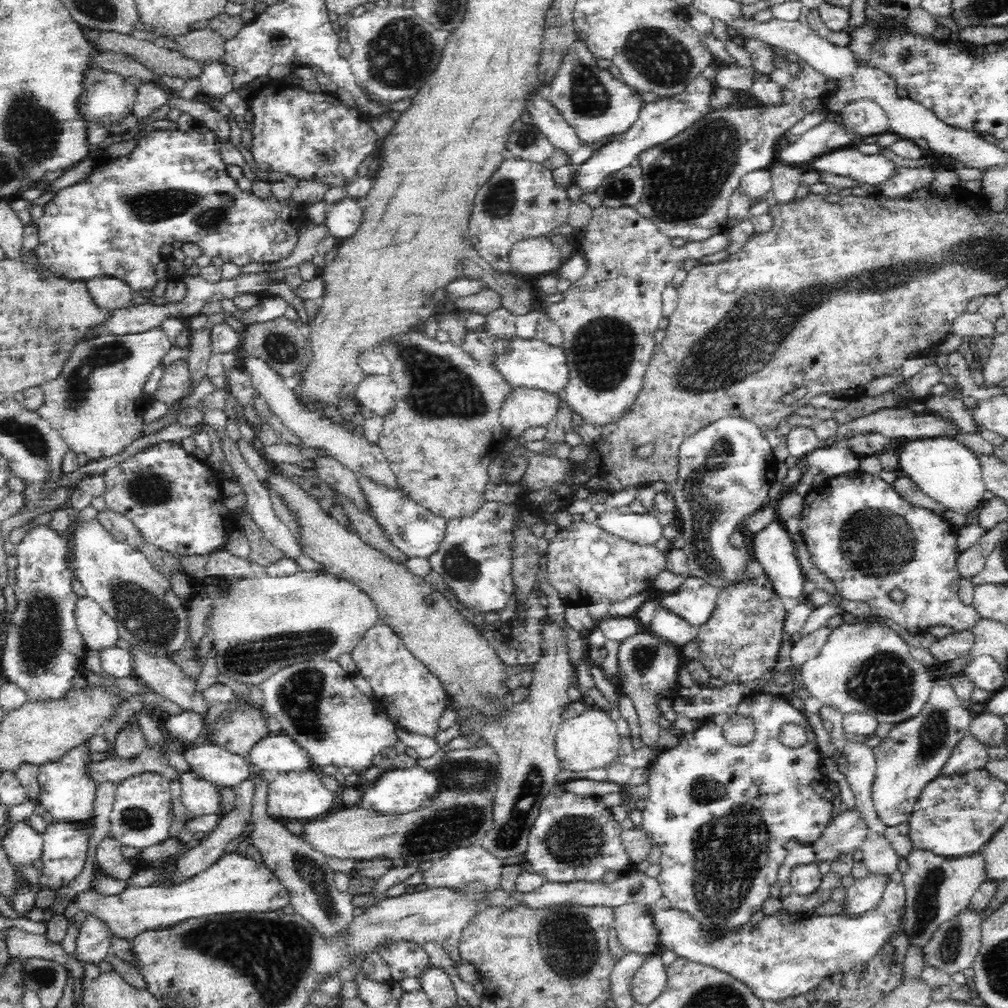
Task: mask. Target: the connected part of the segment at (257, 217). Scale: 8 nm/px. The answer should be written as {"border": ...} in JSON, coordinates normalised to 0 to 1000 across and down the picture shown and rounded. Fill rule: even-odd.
{"border":[[[201,123],[190,125],[187,130],[167,130],[165,128],[155,128],[137,137],[135,145],[129,153],[114,158],[104,157],[95,162],[90,172],[81,180],[60,188],[54,195],[43,206],[43,213],[38,218],[39,228],[39,243],[36,245],[36,254],[39,263],[52,271],[57,272],[61,276],[66,278],[77,278],[85,280],[89,276],[107,272],[114,276],[123,278],[132,287],[133,292],[138,292],[140,288],[150,288],[155,284],[157,278],[161,278],[164,274],[163,264],[165,263],[166,256],[163,255],[159,248],[163,241],[172,241],[173,239],[179,240],[192,240],[200,248],[201,252],[217,254],[220,259],[234,262],[236,265],[248,260],[256,260],[257,262],[273,262],[286,256],[288,252],[294,247],[296,240],[296,228],[300,226],[306,219],[303,211],[304,203],[297,201],[292,196],[286,198],[276,198],[274,194],[266,192],[264,196],[256,196],[252,191],[243,191],[239,188],[234,179],[230,178],[224,170],[224,164],[218,156],[218,138],[207,127]]]}

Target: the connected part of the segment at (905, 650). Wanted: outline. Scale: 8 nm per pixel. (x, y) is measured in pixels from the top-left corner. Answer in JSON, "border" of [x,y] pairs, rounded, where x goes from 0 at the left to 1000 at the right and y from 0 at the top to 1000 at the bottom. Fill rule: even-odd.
{"border":[[[869,617],[833,619],[825,625],[812,651],[799,657],[794,666],[799,688],[819,700],[831,703],[836,709],[855,706],[866,710],[872,717],[891,718],[913,708],[927,677],[926,669],[905,652],[899,636],[877,618]]]}

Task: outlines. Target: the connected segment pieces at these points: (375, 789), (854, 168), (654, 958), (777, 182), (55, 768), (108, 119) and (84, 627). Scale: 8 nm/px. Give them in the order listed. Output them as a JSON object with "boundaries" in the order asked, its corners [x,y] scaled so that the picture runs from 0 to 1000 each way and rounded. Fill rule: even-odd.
{"boundaries":[[[[421,760],[409,762],[386,762],[367,778],[362,778],[362,788],[359,790],[359,802],[370,802],[380,808],[403,808],[409,804],[416,804],[423,794],[429,793],[437,784],[435,770]]],[[[846,144],[810,156],[806,167],[870,186],[877,179],[885,177],[891,165],[873,152],[859,154],[850,148],[850,144]]],[[[655,944],[642,947],[626,972],[626,983],[633,996],[644,997],[657,986],[663,967],[655,951]]],[[[770,160],[761,168],[764,170],[765,188],[771,202],[780,202],[788,198],[790,188],[795,184],[794,177],[797,173],[793,166]]],[[[83,734],[64,750],[58,752],[56,756],[40,759],[38,775],[42,781],[42,800],[46,803],[46,807],[50,807],[53,814],[76,818],[77,822],[81,822],[81,826],[88,828],[89,833],[91,833],[91,825],[94,821],[92,813],[94,812],[95,781],[99,779],[88,766],[88,761],[92,756],[92,747],[87,738],[89,738],[88,734]]],[[[89,67],[83,79],[83,93],[77,97],[77,108],[87,121],[111,124],[132,113],[135,96],[133,83],[122,75]]],[[[87,592],[77,593],[73,611],[76,624],[85,636],[89,647],[98,649],[109,643],[116,643],[119,637],[117,618],[106,610],[95,596]]]]}

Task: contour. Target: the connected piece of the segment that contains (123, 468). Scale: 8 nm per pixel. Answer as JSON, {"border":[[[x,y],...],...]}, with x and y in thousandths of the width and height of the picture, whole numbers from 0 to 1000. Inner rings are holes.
{"border":[[[160,438],[147,444],[125,452],[119,460],[103,466],[104,486],[101,490],[105,504],[128,514],[138,526],[144,538],[161,546],[187,552],[206,552],[220,546],[232,528],[231,511],[222,502],[219,473],[205,457],[195,456],[181,444],[181,438]]]}

